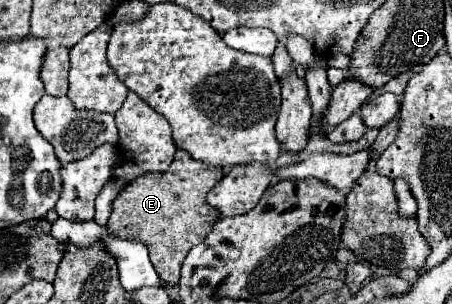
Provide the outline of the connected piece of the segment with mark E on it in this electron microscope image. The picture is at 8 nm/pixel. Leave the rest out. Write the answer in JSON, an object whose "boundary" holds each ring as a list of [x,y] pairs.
{"boundary":[[[177,150],[169,170],[159,174],[145,174],[127,184],[127,188],[113,202],[113,212],[107,228],[127,240],[143,242],[149,248],[151,262],[165,284],[179,284],[181,264],[187,252],[203,242],[219,218],[207,206],[207,192],[223,178],[223,172],[211,164],[193,160],[185,150]]]}

